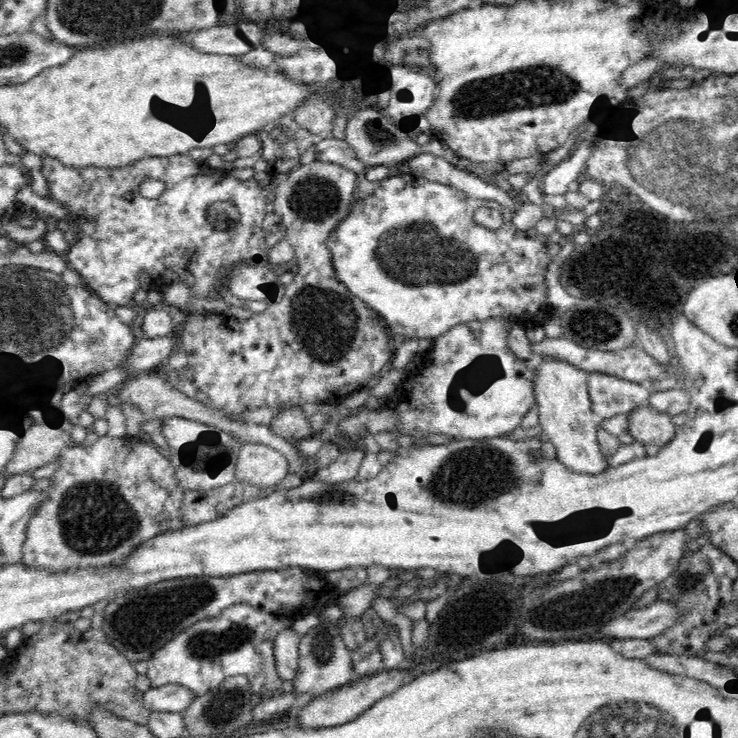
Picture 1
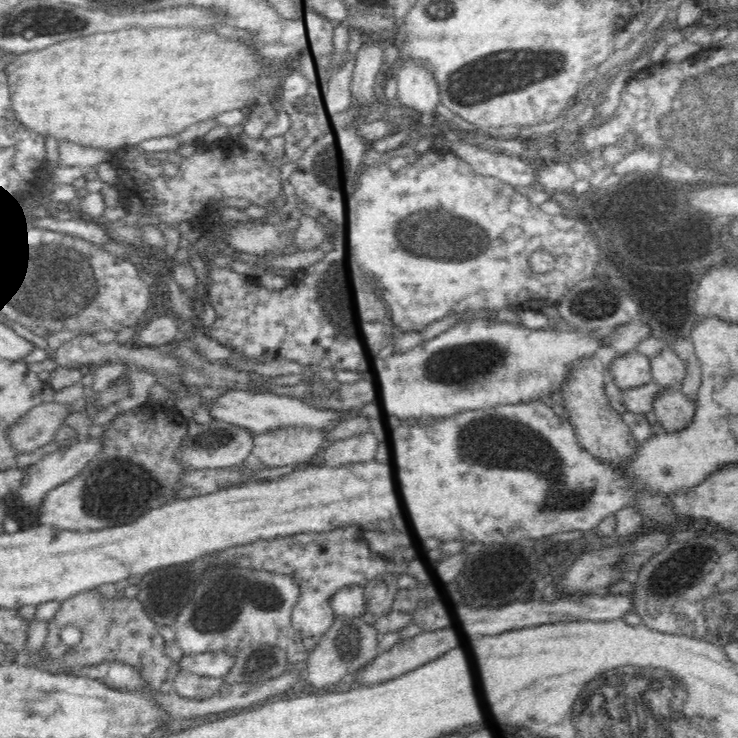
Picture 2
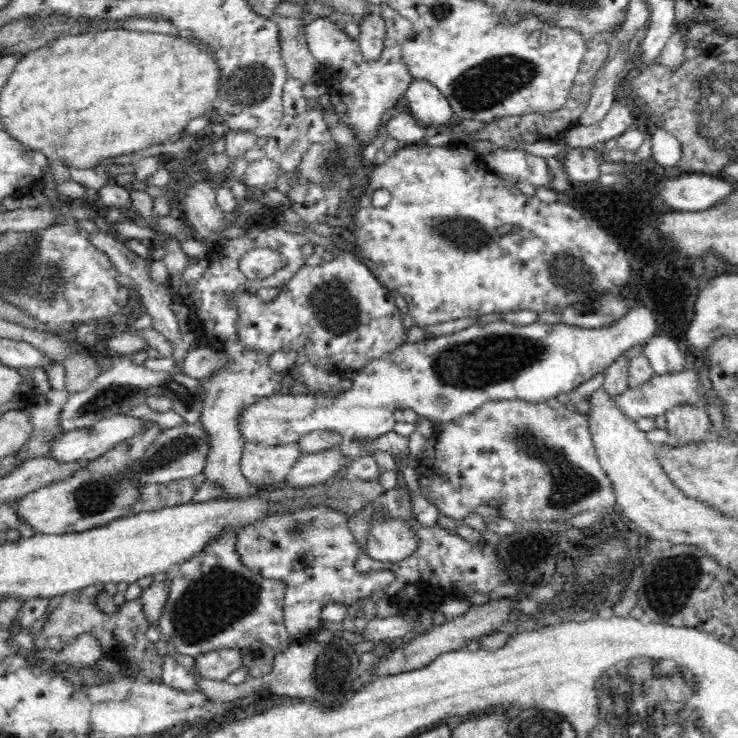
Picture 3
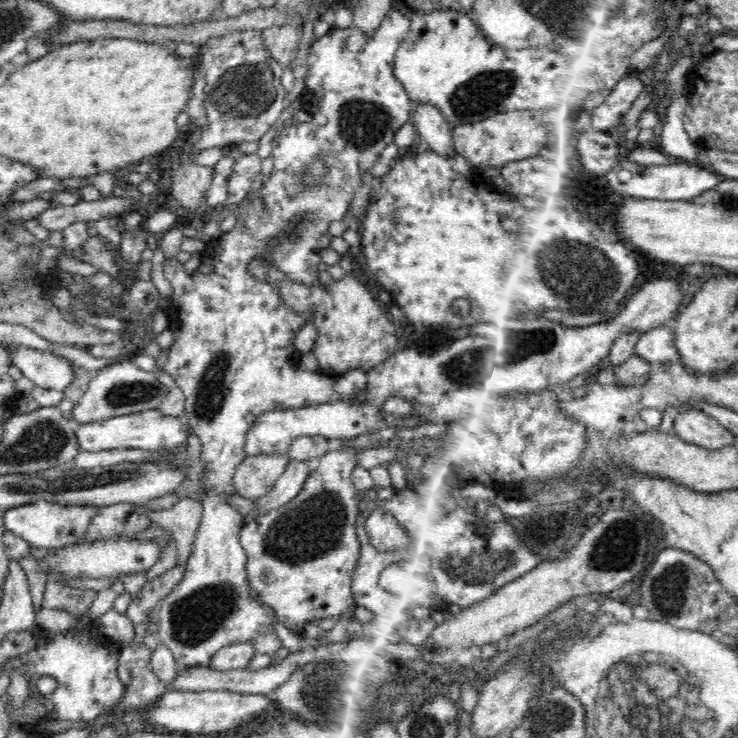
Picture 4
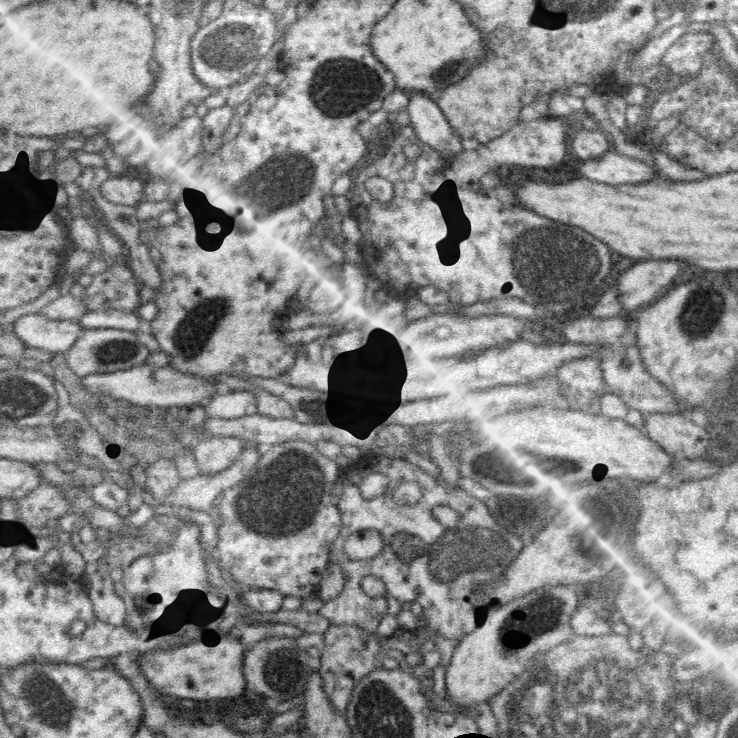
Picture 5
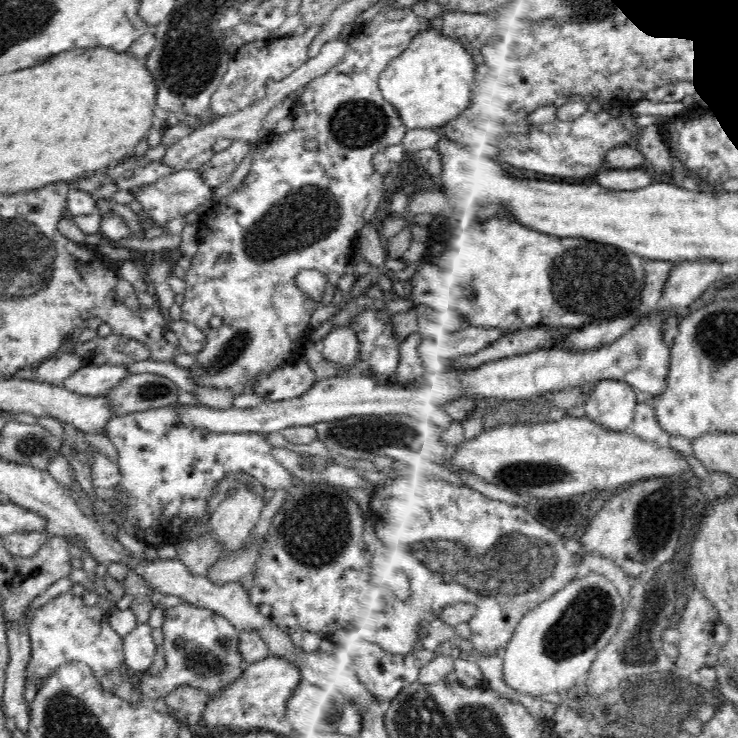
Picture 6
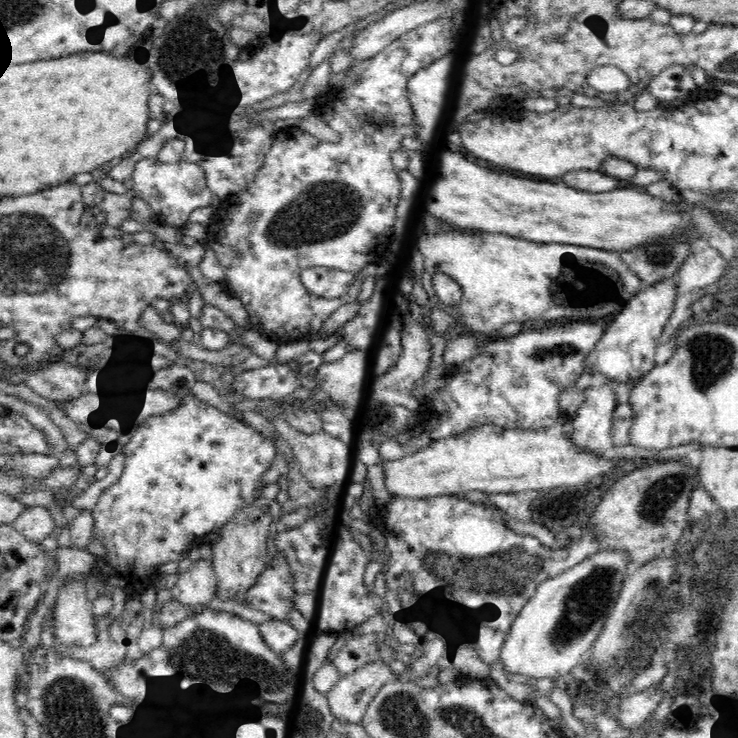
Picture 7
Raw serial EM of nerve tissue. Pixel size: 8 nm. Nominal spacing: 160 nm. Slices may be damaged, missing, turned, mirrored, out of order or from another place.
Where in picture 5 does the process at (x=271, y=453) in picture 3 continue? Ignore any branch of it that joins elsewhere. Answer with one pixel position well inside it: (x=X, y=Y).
(x=214, y=456)

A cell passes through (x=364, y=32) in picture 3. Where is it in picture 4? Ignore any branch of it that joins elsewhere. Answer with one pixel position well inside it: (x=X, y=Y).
(x=369, y=12)

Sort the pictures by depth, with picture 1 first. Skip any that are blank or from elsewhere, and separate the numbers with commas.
1, 2, 3, 4, 5, 6, 7

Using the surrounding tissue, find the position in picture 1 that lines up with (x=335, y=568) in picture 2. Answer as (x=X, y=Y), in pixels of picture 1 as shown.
(x=304, y=599)

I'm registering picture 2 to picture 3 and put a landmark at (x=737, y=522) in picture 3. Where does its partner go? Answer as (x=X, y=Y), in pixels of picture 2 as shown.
(x=731, y=524)

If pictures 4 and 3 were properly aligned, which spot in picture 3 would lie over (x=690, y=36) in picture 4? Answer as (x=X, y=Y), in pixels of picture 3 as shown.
(x=688, y=42)

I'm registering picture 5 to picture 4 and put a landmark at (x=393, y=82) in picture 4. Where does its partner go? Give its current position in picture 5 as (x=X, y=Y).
(x=379, y=47)

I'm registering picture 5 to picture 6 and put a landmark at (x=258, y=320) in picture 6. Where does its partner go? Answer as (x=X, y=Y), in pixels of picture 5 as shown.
(x=240, y=285)

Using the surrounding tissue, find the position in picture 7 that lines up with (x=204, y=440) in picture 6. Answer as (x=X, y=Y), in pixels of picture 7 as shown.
(x=216, y=436)

